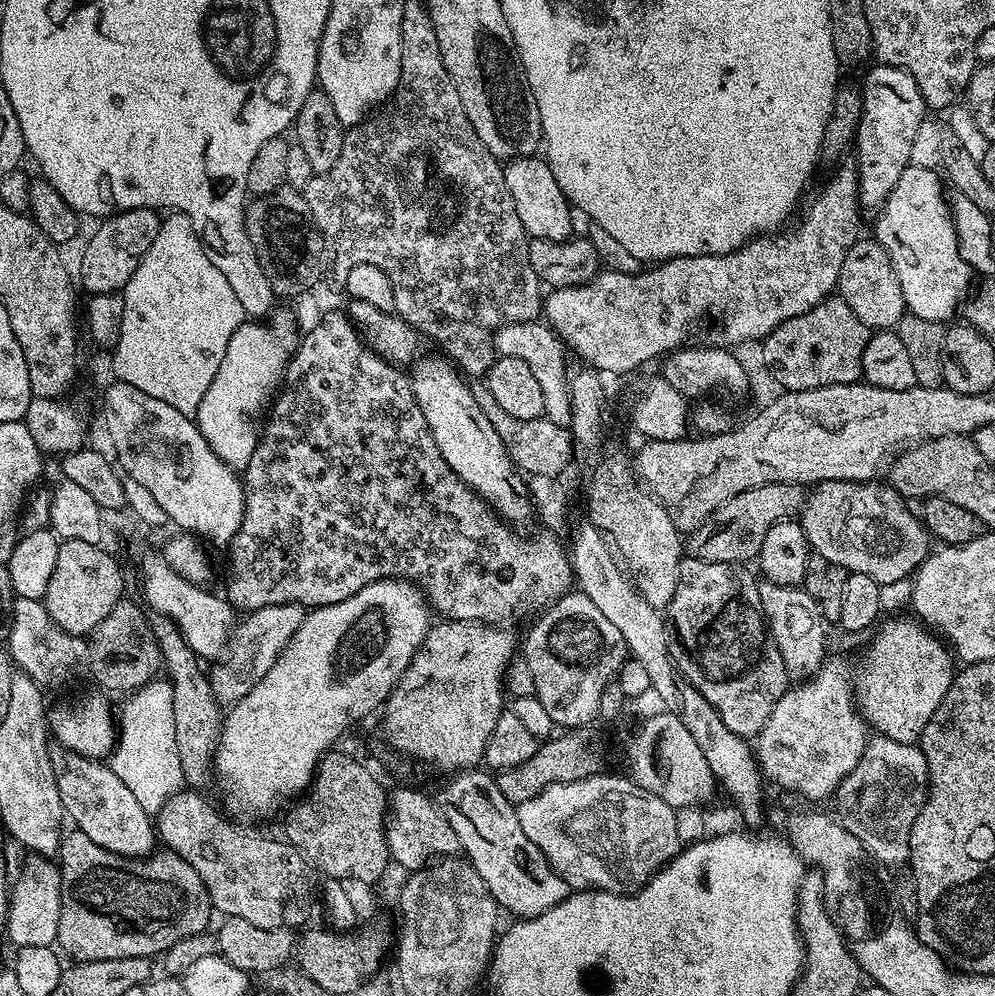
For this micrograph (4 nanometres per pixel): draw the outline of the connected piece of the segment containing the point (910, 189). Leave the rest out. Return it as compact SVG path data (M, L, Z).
M909 164L906 170L902 170L902 178L898 178L894 190L890 192L890 198L886 198L886 202L878 210L877 216L880 217L876 220L874 238L886 250L898 284L902 286L905 309L918 318L948 322L955 312L957 315L961 311L973 287L974 273L958 250L958 234L954 230L950 200L947 195L944 197L943 187L945 188L945 185L937 169Z

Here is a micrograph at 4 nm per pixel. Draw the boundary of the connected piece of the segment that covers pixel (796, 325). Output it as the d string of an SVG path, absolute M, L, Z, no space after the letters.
M833 294L818 306L782 322L774 331L765 336L764 364L768 372L789 392L814 390L835 384L855 384L864 375L862 356L868 345L870 330L858 322L858 314L846 306L838 294Z

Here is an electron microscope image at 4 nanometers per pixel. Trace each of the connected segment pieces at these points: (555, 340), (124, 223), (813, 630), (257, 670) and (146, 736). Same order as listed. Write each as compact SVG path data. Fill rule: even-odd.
M531 320L502 326L494 334L494 343L499 355L522 358L522 362L530 366L534 379L538 381L538 387L542 390L542 398L546 398L544 416L559 426L569 427L572 422L572 399L568 389L570 367L568 368L568 360L564 357L566 346L560 337L548 327L547 323Z
M135 208L125 212L117 212L115 216L110 216L99 221L96 233L88 240L88 245L84 248L84 253L80 256L80 276L78 272L78 284L88 291L88 294L106 294L107 292L120 292L128 283L130 278L134 278L134 270L146 258L146 250L150 250L150 242L158 238L158 230L162 216L154 208Z
M771 578L760 584L760 601L764 607L764 616L768 619L768 631L778 646L778 654L782 654L782 662L788 671L789 681L809 680L820 671L829 655L828 636L824 633L826 617L820 602L802 586L778 584Z
M275 604L247 613L243 617L244 621L241 624L239 621L233 627L222 659L215 665L217 668L210 672L212 692L221 705L231 706L241 700L267 674L270 666L274 666L274 662L299 631L305 615L305 609L299 604Z
M157 678L142 688L137 689L127 697L128 700L118 708L118 735L115 737L115 747L110 755L110 767L127 788L138 798L142 810L150 814L160 812L168 799L185 787L182 762L178 758L178 742L174 734L174 694L171 681Z

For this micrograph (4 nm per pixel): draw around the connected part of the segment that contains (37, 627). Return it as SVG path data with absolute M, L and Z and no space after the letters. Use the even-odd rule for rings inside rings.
M17 596L14 602L14 618L10 638L6 642L8 655L21 673L28 675L44 690L60 688L68 684L88 666L88 641L83 636L75 636L50 618L39 600Z

